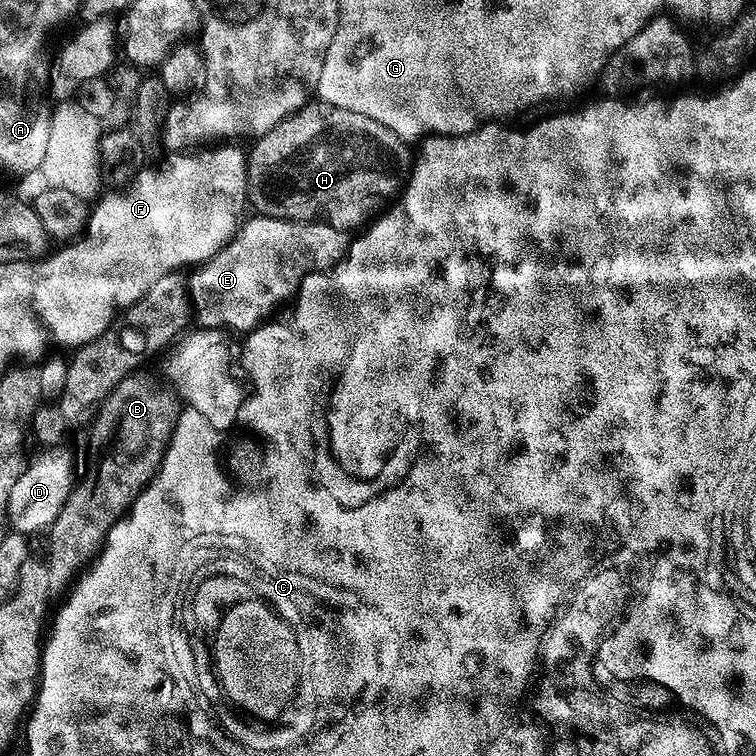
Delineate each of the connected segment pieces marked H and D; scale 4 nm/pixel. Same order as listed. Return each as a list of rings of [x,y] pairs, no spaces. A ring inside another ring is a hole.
[[[323,102],[305,104],[257,140],[260,141],[252,149],[247,149],[244,169],[246,200],[248,196],[249,202],[256,207],[255,211],[278,219],[306,223],[319,221],[332,230],[352,228],[364,219],[367,221],[377,209],[393,199],[410,168],[409,145],[394,134],[394,130],[382,126],[382,122],[374,122],[374,118]]]
[[[58,448],[40,453],[8,488],[6,516],[13,527],[11,529],[18,534],[29,534],[28,532],[42,532],[49,528],[69,495],[73,482],[70,455],[62,454]]]

